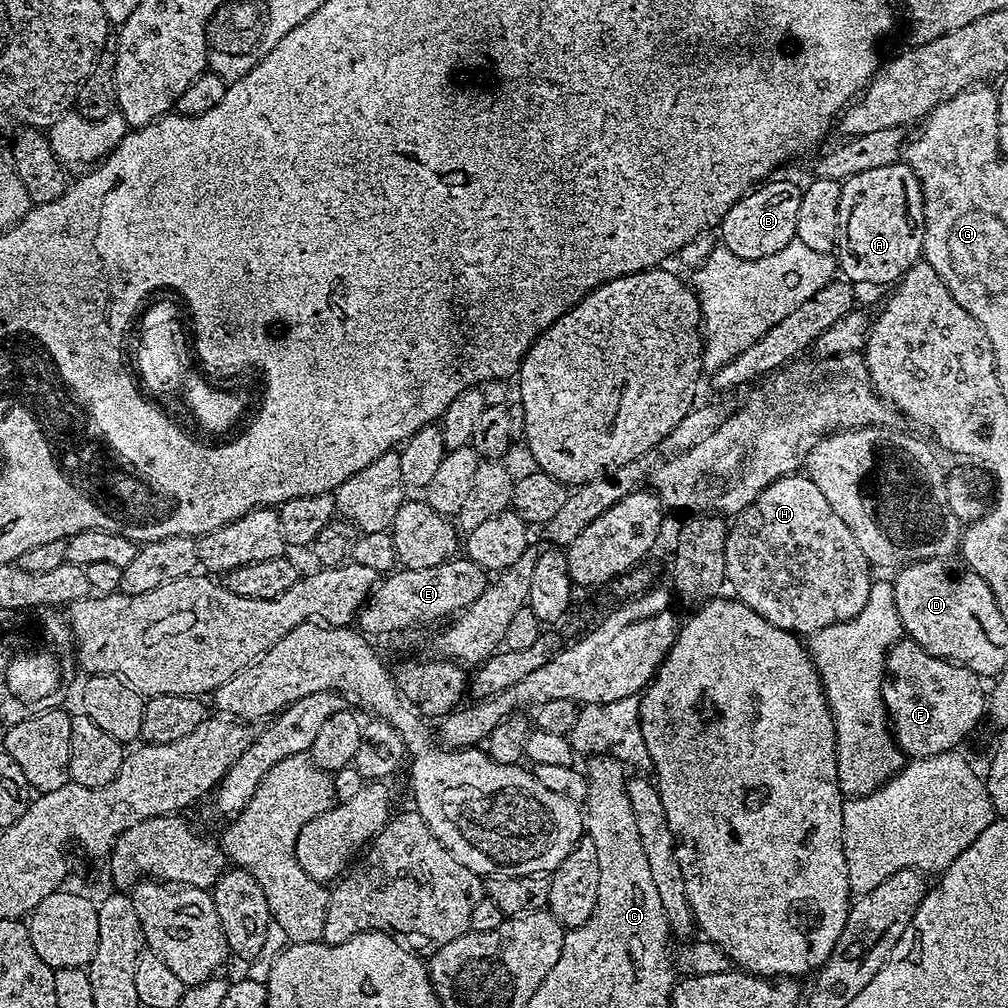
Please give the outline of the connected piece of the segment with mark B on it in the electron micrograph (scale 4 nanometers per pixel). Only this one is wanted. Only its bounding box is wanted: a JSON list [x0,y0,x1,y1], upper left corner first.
[718,179,804,258]

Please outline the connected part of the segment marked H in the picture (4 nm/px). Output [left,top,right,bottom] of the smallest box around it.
[724,474,873,634]

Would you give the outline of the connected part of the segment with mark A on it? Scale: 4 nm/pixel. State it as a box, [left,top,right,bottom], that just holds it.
[838,162,924,285]

